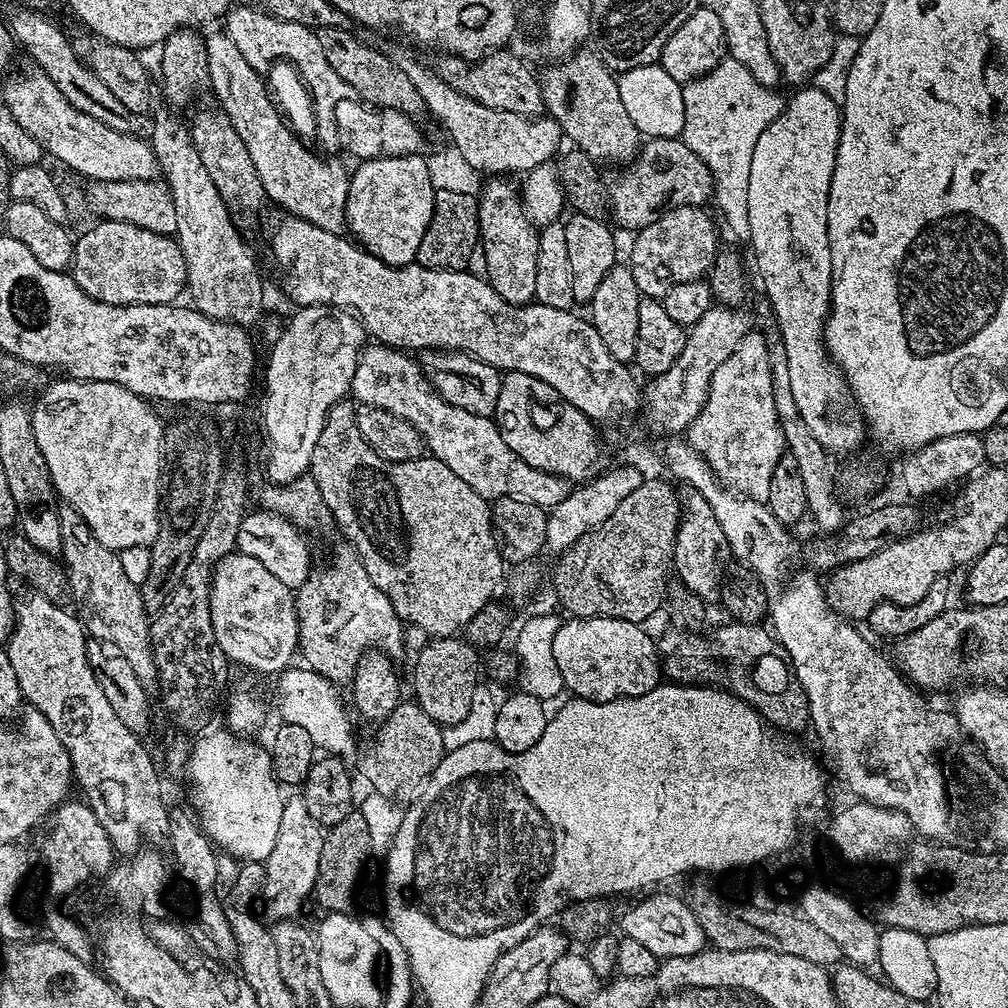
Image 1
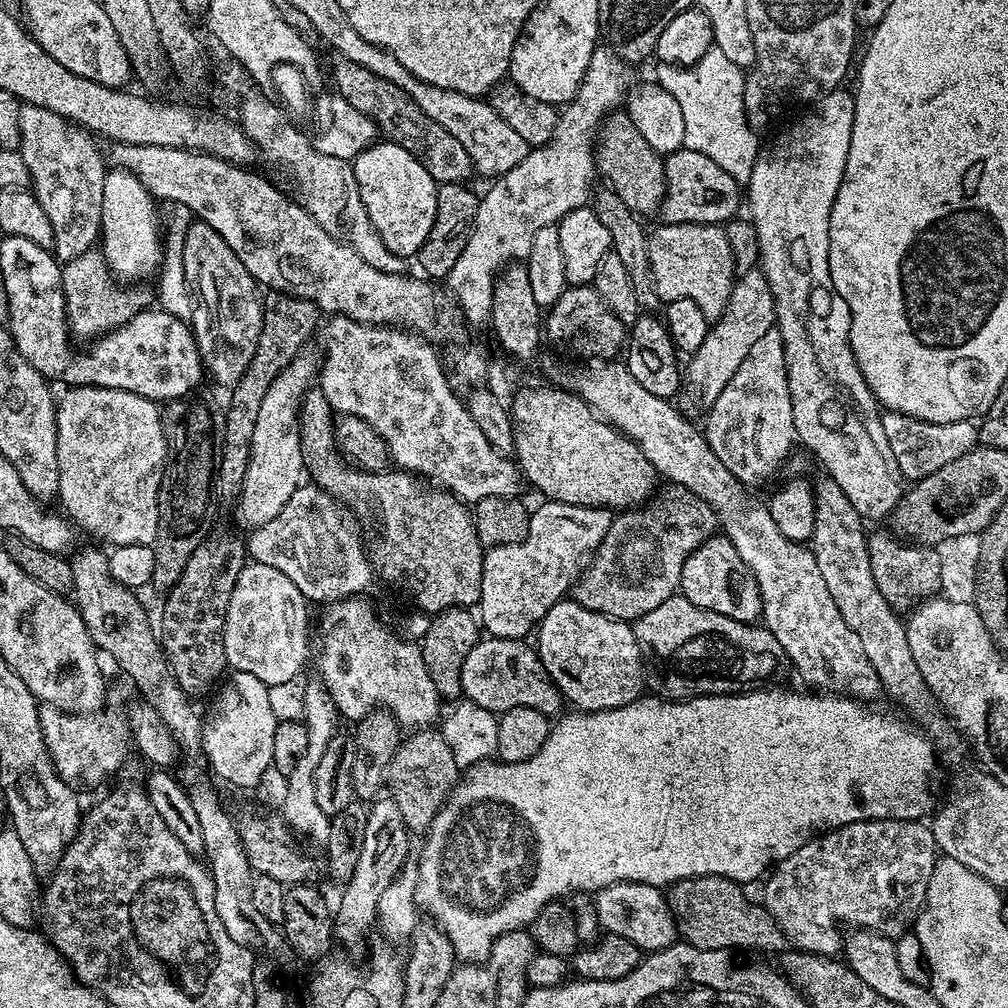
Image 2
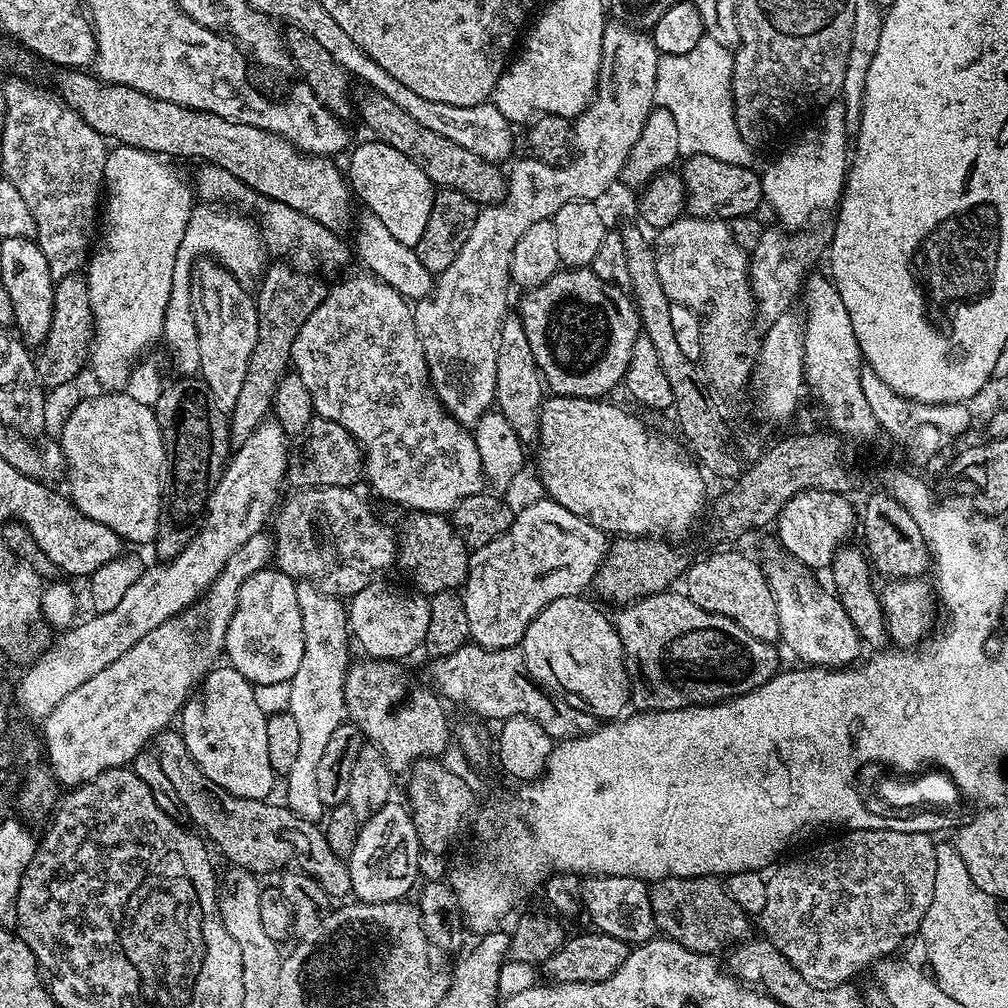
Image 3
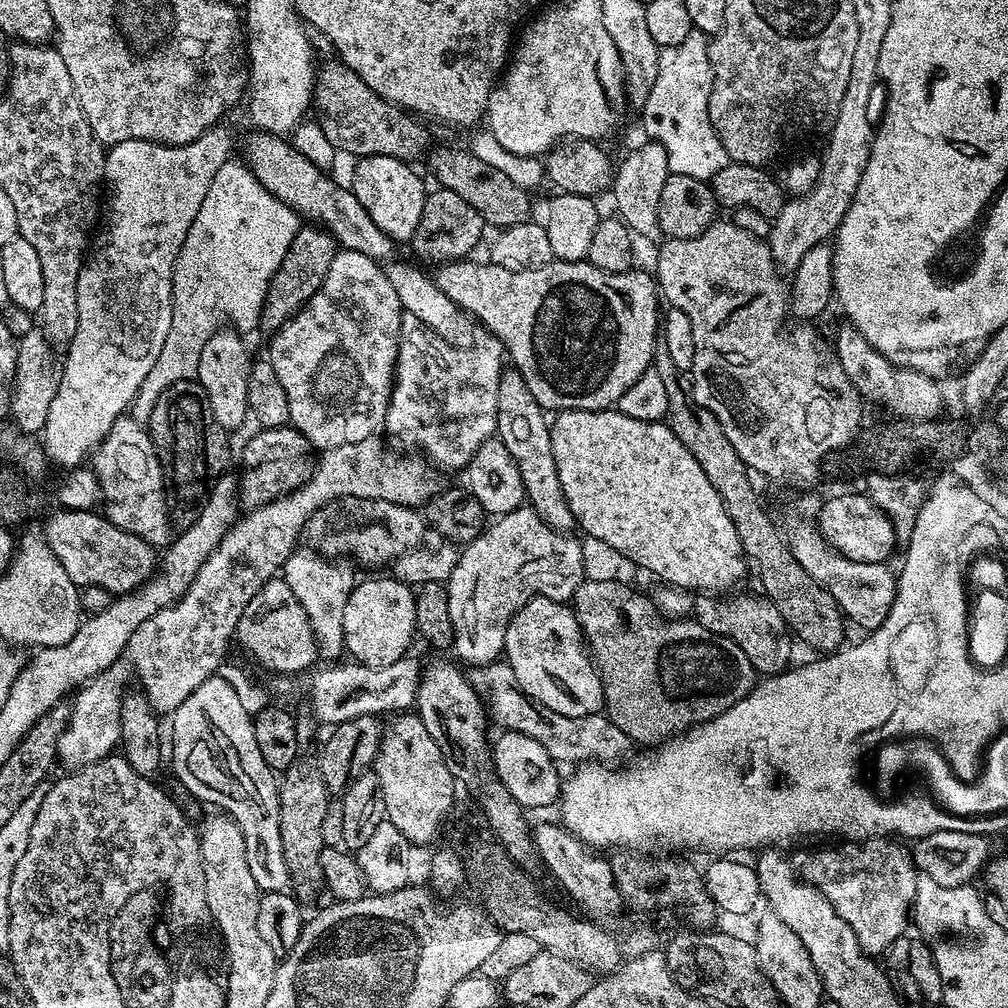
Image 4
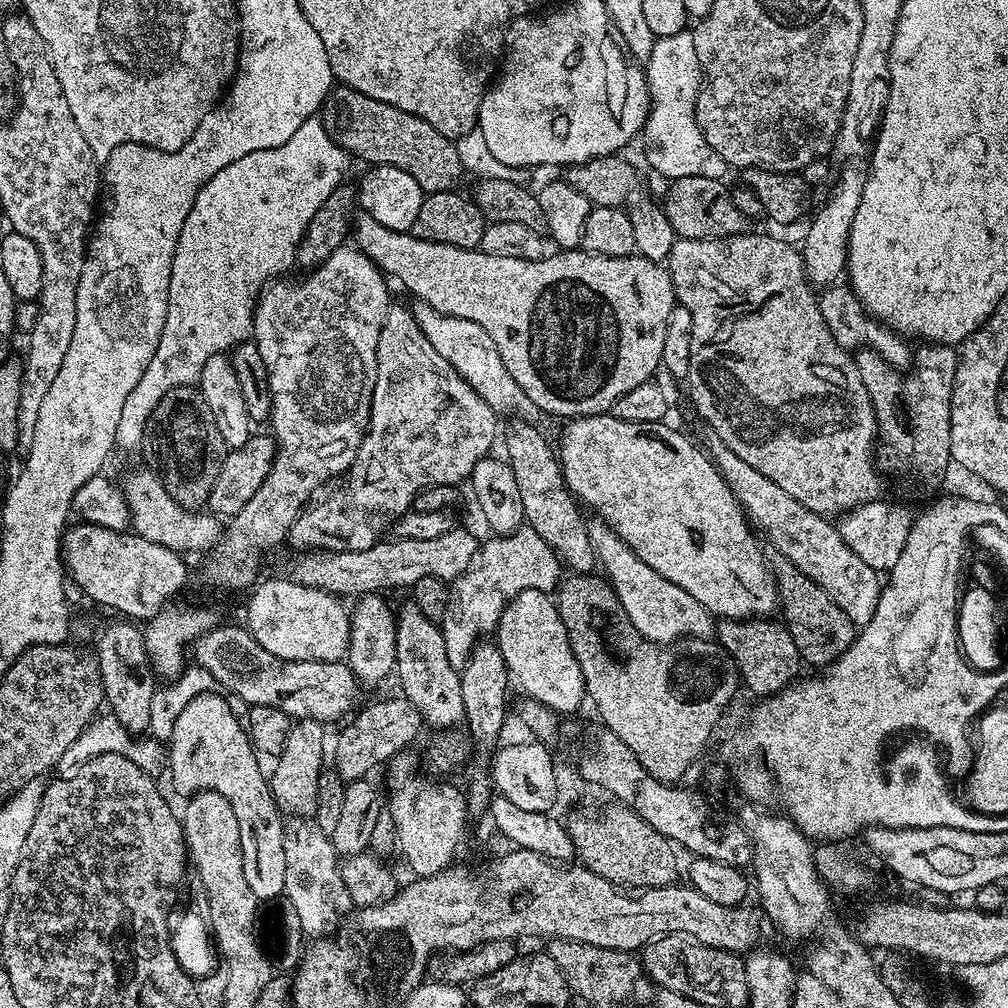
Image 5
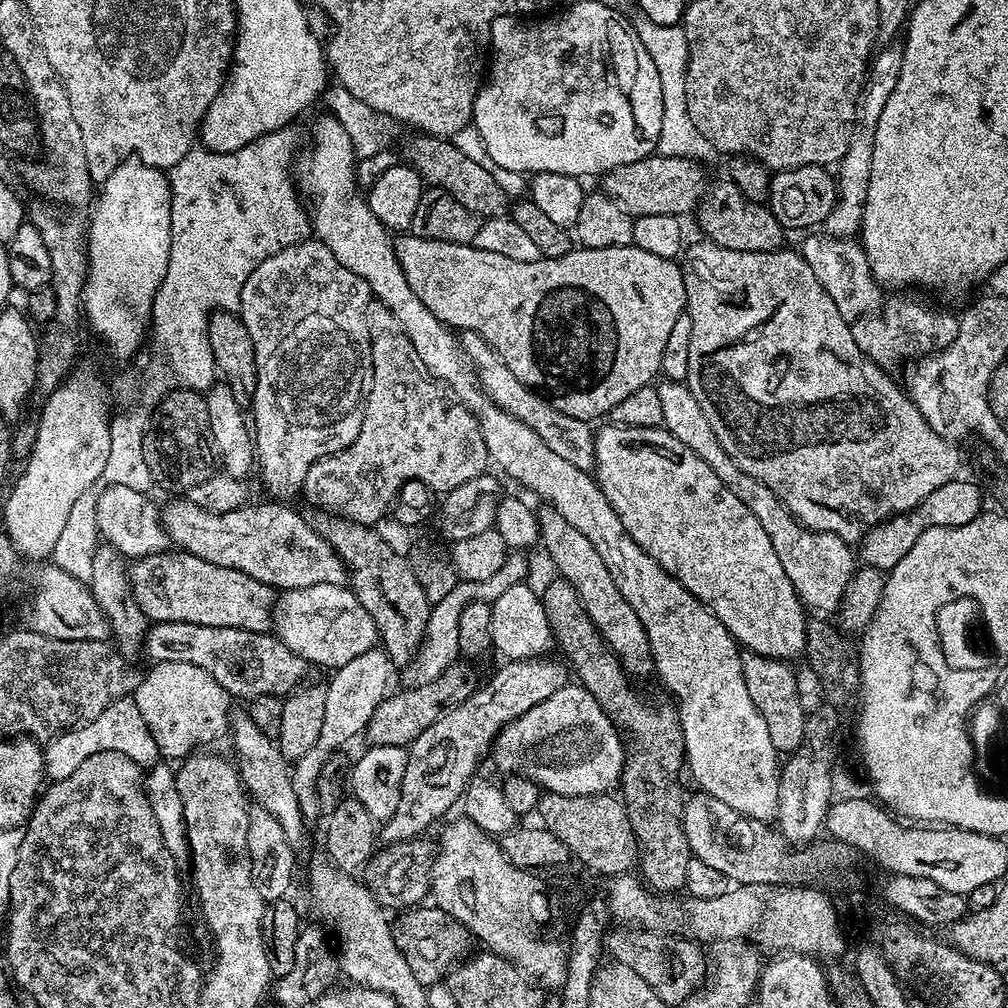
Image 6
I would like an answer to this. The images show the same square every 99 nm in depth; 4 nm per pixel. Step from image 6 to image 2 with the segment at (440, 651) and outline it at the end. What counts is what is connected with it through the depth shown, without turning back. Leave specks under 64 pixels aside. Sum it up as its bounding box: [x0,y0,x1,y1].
[478,500,614,639]

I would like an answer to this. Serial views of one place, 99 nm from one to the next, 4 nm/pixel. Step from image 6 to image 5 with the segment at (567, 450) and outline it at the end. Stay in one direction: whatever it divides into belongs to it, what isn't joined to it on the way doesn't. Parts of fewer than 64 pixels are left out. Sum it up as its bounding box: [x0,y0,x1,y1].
[413,301,540,420]

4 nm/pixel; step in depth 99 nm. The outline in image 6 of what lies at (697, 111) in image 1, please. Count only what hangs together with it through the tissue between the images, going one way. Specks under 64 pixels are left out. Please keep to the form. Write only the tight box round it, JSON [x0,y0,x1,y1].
[634,18,714,162]

